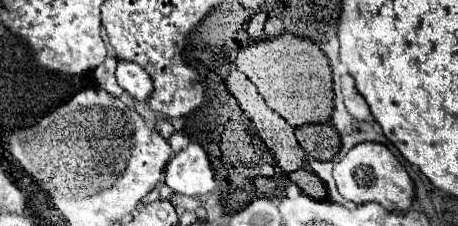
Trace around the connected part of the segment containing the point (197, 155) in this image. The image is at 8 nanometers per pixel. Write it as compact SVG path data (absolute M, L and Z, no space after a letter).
M191 143L189 147L175 153L173 159L167 163L165 183L181 195L201 197L211 193L215 189L215 179L211 161L203 147Z

